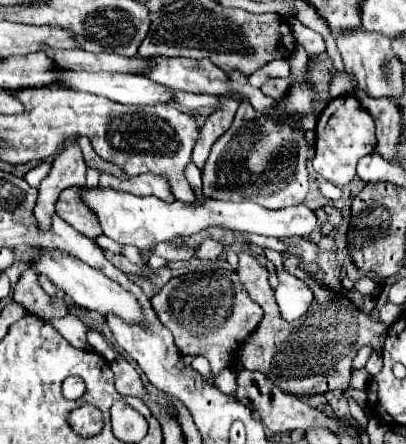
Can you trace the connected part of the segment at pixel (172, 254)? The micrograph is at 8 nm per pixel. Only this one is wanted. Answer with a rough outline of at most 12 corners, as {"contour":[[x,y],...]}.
{"contour":[[156,244],[140,250],[142,262],[160,256],[168,262],[190,260],[192,248],[172,244]]}

